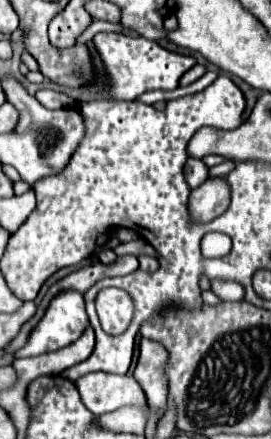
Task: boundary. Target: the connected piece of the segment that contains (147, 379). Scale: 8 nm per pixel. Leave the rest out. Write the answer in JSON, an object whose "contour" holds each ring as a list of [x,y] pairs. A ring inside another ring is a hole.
{"contour":[[[150,339],[140,341],[140,357],[134,369],[134,377],[142,385],[148,403],[154,407],[166,407],[168,395],[168,383],[164,377],[166,359],[168,351],[162,345]]]}

